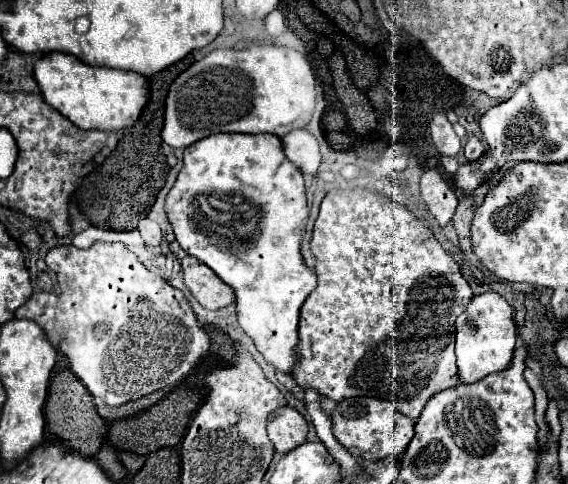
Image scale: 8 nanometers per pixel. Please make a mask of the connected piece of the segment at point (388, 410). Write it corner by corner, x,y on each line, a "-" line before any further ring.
347,398
341,400
333,412
331,412
331,424
333,424
333,436
353,454
367,460
381,460
389,456
401,456
411,438
415,422
401,412
395,410
395,406
389,400
377,400
377,398

